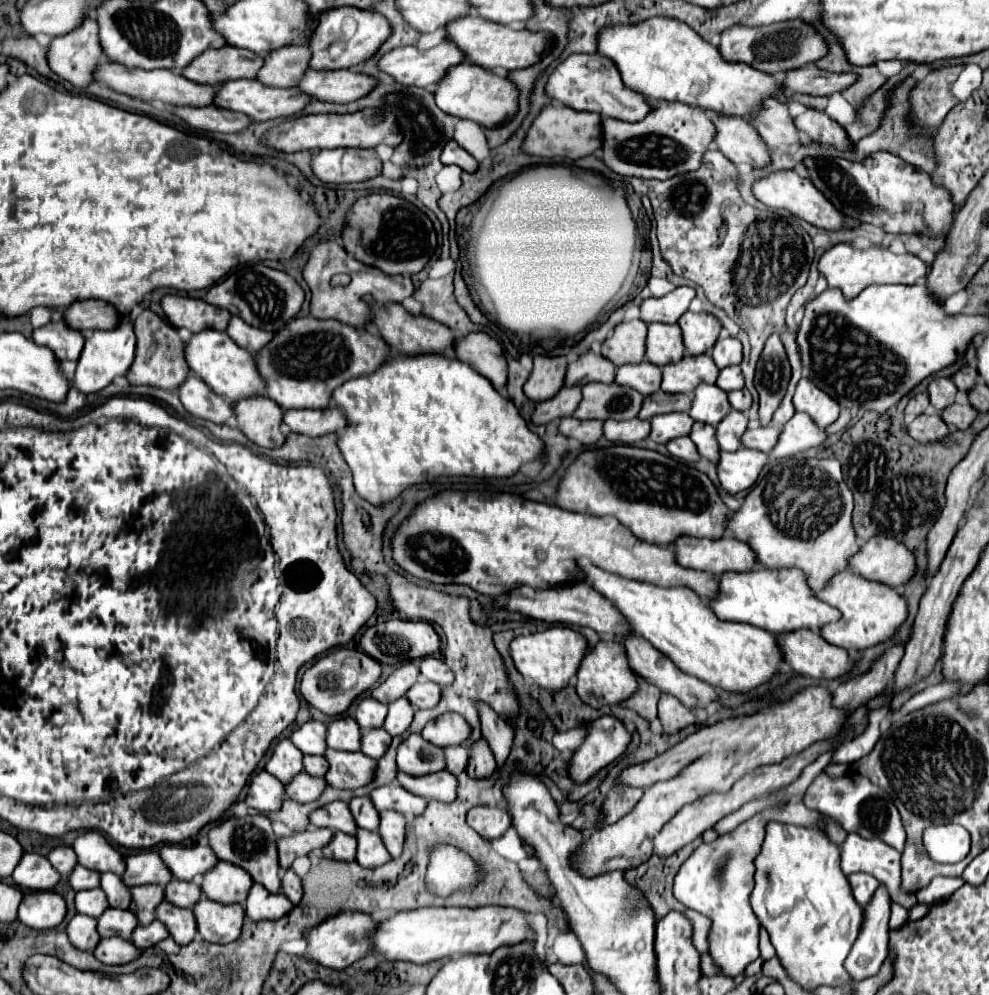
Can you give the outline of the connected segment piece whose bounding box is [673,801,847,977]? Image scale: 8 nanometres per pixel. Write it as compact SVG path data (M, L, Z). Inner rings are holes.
M789 801L779 807L765 809L763 813L757 813L755 817L743 821L737 829L731 833L719 835L713 843L699 845L693 855L681 865L677 877L675 877L675 897L685 907L707 915L713 921L709 945L711 945L711 957L717 961L717 965L723 969L727 977L737 977L745 971L749 963L753 963L759 957L759 919L755 917L751 909L751 891L755 887L753 875L755 875L755 857L761 851L763 839L765 839L765 827L767 823L791 823L791 825L823 825L831 839L841 845L845 839L845 831L835 825L829 817L821 815L819 811L807 809L803 801Z

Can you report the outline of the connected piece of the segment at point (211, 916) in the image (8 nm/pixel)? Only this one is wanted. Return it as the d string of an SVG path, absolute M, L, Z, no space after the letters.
M207 897L193 907L199 935L207 943L231 943L241 935L245 909L241 905L221 905Z

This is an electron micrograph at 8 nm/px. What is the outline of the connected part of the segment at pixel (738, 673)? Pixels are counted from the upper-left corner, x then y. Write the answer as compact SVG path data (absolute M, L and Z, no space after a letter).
M579 561L579 565L587 573L583 581L609 597L609 601L613 601L627 617L637 635L665 653L683 673L695 675L697 679L729 693L749 693L779 671L783 653L779 651L781 647L777 645L775 635L745 623L721 621L695 591L687 587L657 587L625 579L607 573L589 561Z

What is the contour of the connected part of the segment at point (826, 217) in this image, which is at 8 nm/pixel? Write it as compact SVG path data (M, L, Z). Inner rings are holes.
M795 171L771 173L769 177L765 177L765 179L761 179L753 185L753 193L763 205L773 207L773 209L787 209L789 213L793 213L795 217L801 217L803 221L807 221L813 227L819 227L819 229L825 229L825 231L839 231L843 227L845 229L851 227L845 221L845 215L829 199L825 199L823 193L809 179L799 177Z

